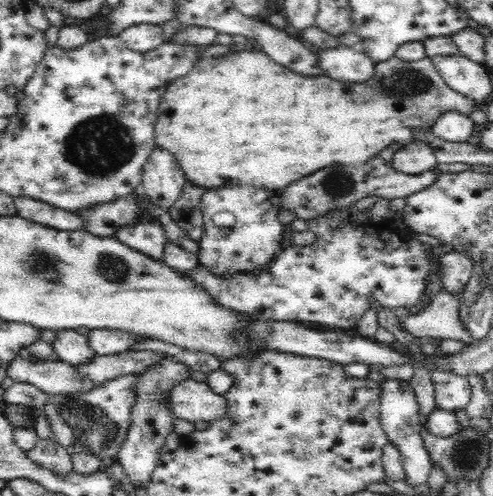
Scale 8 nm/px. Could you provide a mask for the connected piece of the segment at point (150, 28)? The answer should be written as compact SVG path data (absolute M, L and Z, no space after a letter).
M140 23L122 29L118 36L129 49L146 52L155 49L155 47L165 42L164 36L166 34L168 32L163 30L162 24Z

